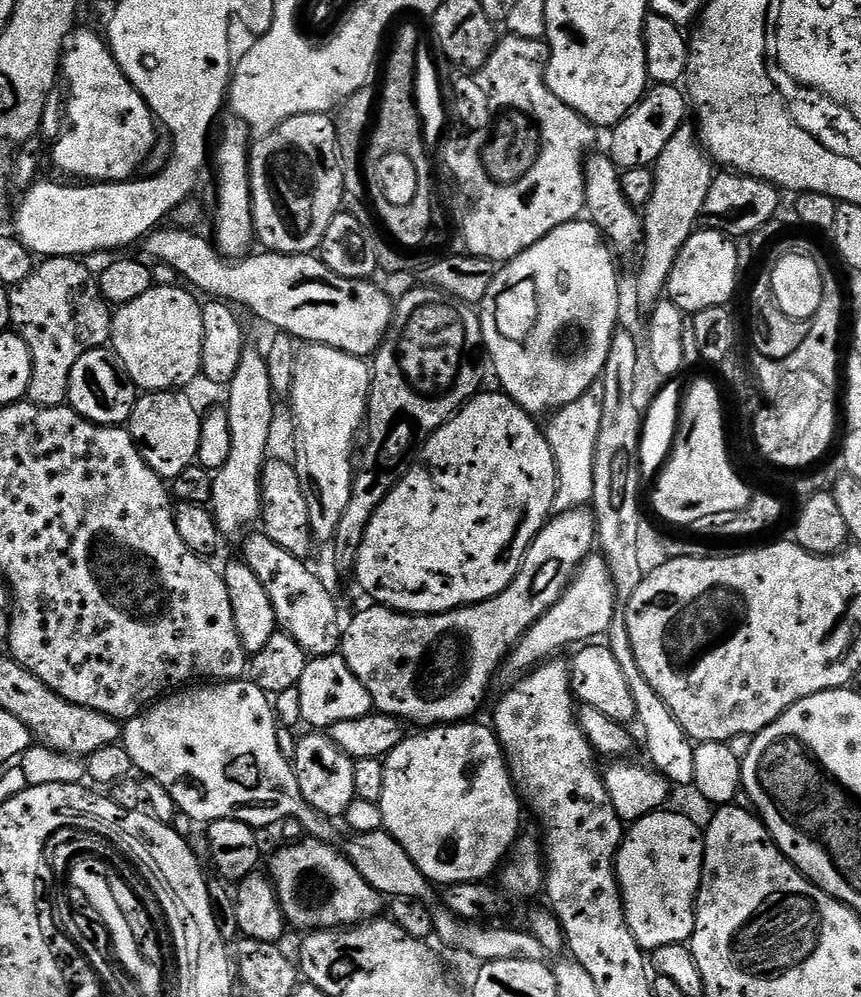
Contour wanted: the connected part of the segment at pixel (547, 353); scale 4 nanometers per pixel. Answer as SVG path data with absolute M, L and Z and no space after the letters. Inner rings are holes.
M577 218L569 222L569 224L563 224L558 226L558 230L554 230L550 234L546 234L546 238L542 238L534 246L530 246L522 254L518 254L518 258L507 261L497 271L494 282L490 282L490 290L486 290L486 298L481 300L478 305L478 311L480 313L480 325L482 326L482 334L484 335L483 347L486 349L487 359L490 361L490 368L496 371L496 376L500 379L499 387L502 389L505 396L509 396L513 402L520 408L524 408L534 418L543 417L545 414L551 414L557 412L562 406L566 406L570 402L578 402L578 398L582 398L582 394L586 394L586 390L590 390L590 386L594 386L598 383L600 376L604 373L604 367L606 366L606 357L610 354L610 342L614 338L620 320L620 280L616 277L616 264L612 261L614 252L611 247L606 243L605 237L602 235L600 229L592 225L592 221L587 218ZM562 324L580 324L588 330L590 334L590 346L588 346L588 352L586 356L574 360L574 362L566 362L566 360L560 360L558 356L554 358L554 344L550 342L552 336L562 328Z

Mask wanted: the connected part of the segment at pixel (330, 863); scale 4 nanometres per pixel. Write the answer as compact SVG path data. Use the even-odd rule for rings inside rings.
M301 838L287 846L277 847L271 853L270 879L280 899L280 913L291 927L293 924L294 927L301 928L301 933L307 934L325 928L347 928L381 915L380 893L374 890L374 886L370 886L370 882L366 882L366 878L362 878L362 874L358 874L358 870L354 870L354 866L339 847L332 847L336 846L322 840Z

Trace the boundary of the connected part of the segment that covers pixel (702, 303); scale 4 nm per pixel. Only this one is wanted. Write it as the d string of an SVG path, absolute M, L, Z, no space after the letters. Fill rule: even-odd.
M697 230L682 246L678 254L678 262L674 262L674 270L670 270L670 278L666 289L667 299L674 302L684 313L697 313L711 308L722 308L731 305L732 295L736 292L736 279L740 276L740 252L736 249L737 241L723 232Z

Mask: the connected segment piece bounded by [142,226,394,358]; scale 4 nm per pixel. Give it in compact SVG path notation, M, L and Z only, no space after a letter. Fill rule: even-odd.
M161 226L149 232L142 249L158 263L185 276L193 289L201 288L205 297L231 302L241 309L249 308L272 330L285 332L305 345L325 344L351 356L368 358L384 340L392 321L394 300L378 285L372 284L376 282L371 279L342 278L312 254L283 256L277 252L261 251L260 256L249 254L239 260L230 260L217 252L209 237L207 240L199 236L199 231L168 227Z

